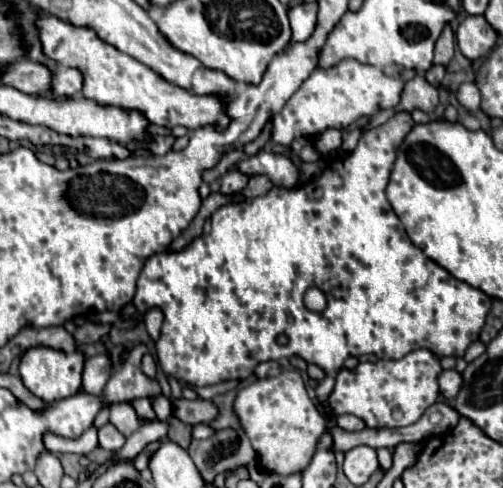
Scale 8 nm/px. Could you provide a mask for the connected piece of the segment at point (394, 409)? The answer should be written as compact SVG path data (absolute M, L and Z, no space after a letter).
M425 348L409 352L401 360L361 362L355 370L341 370L335 390L331 392L331 408L339 414L353 414L369 428L401 428L415 424L423 412L435 404L439 396L437 378L441 374L439 358Z

